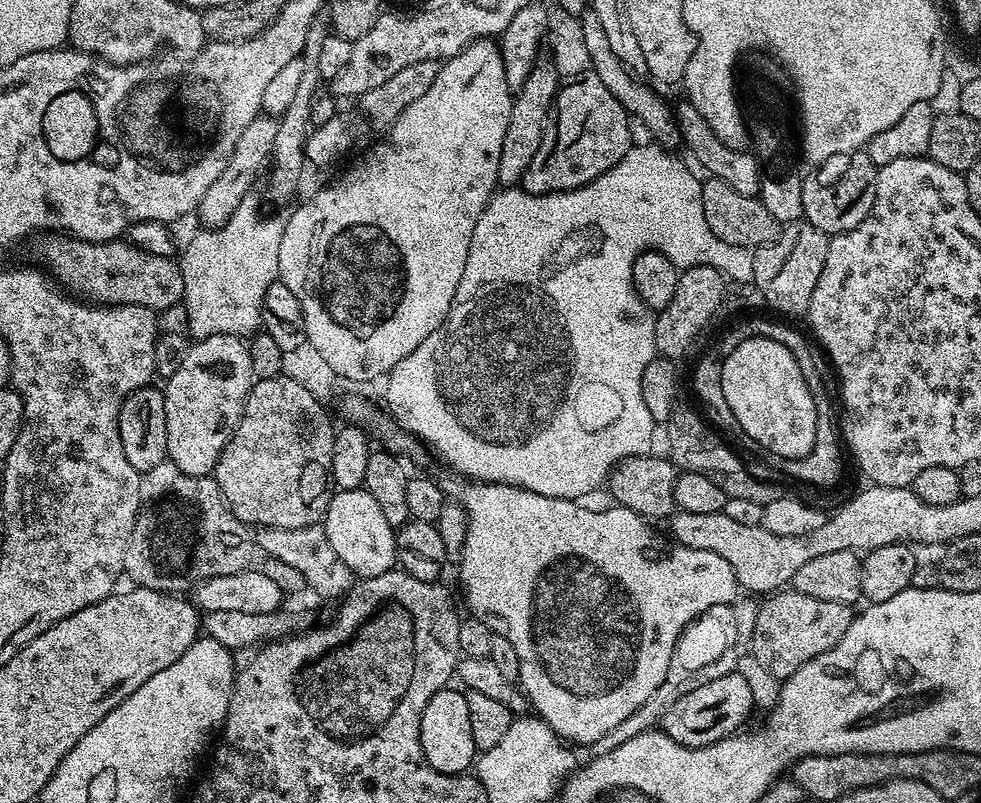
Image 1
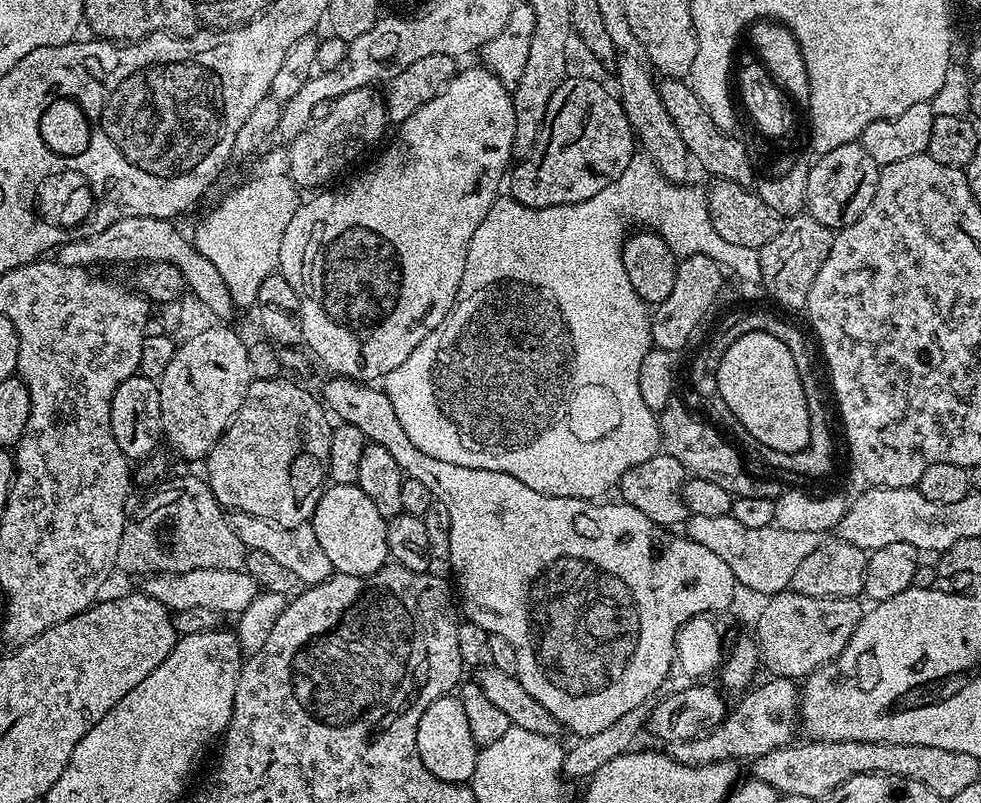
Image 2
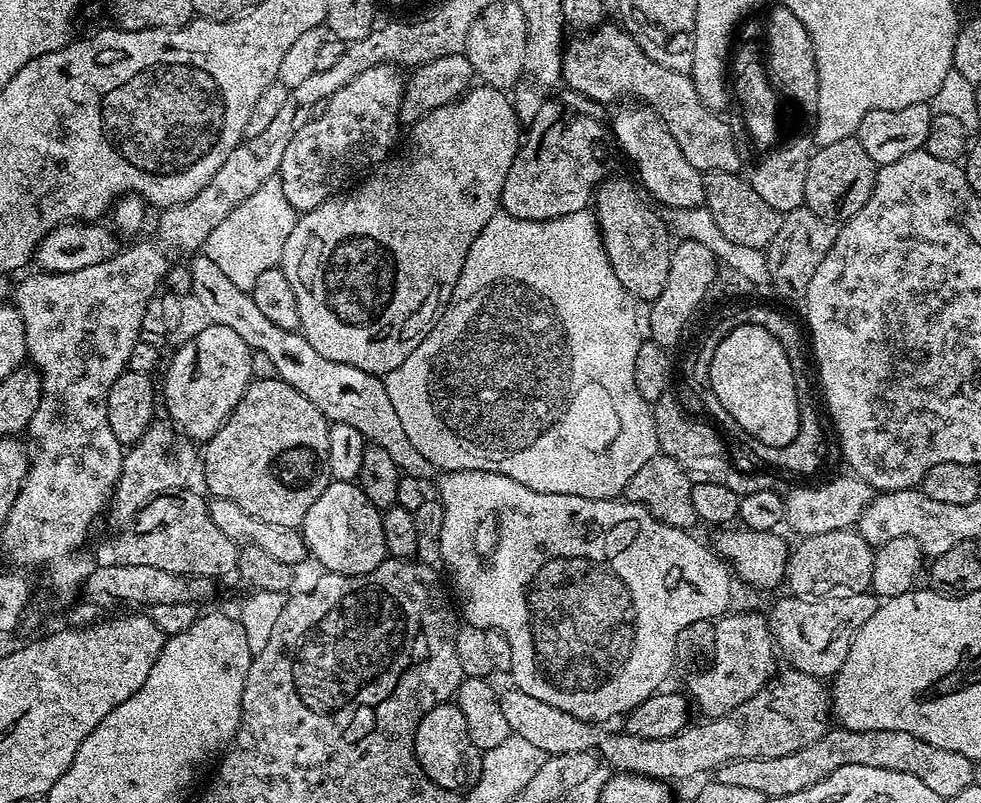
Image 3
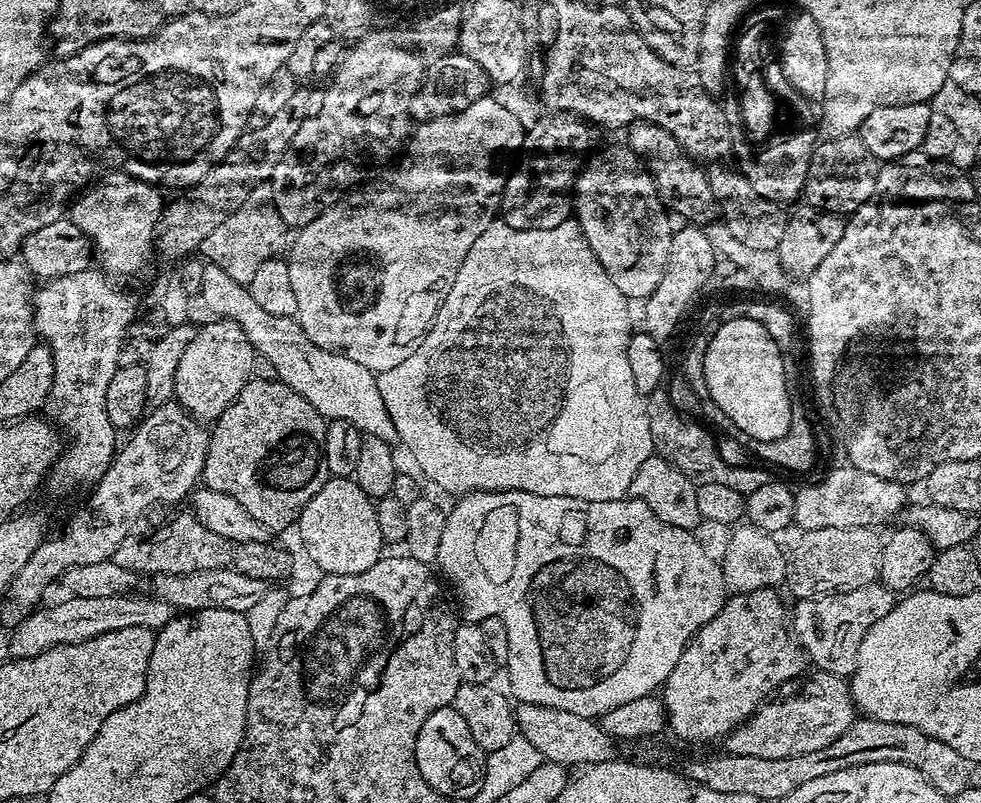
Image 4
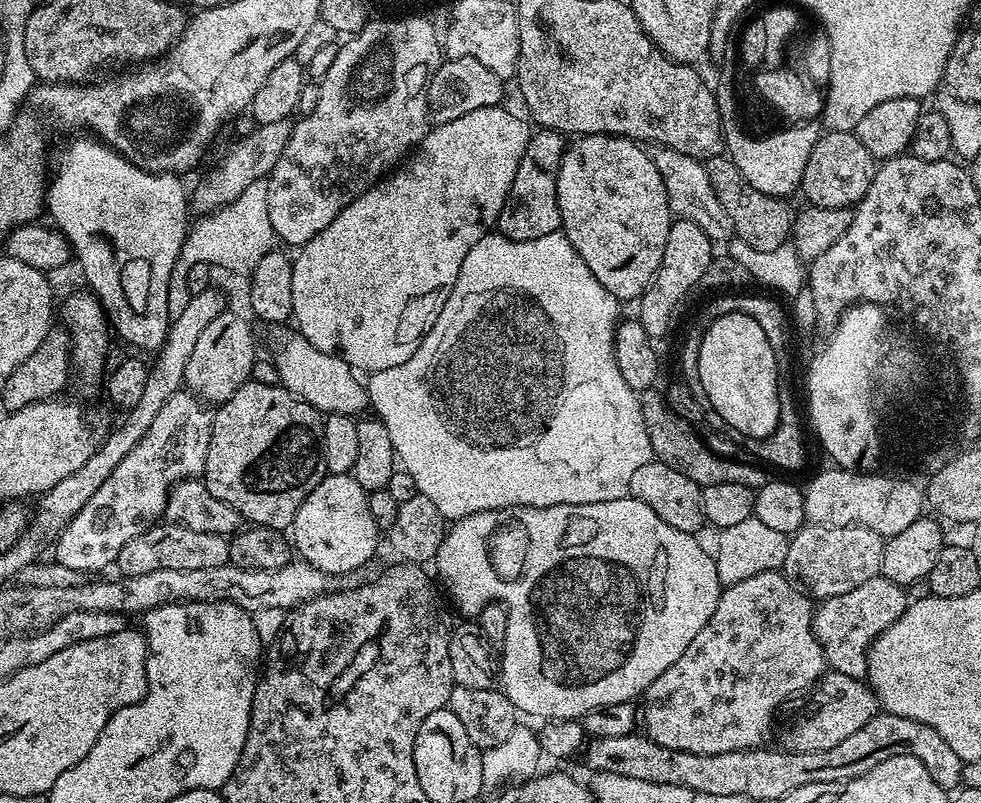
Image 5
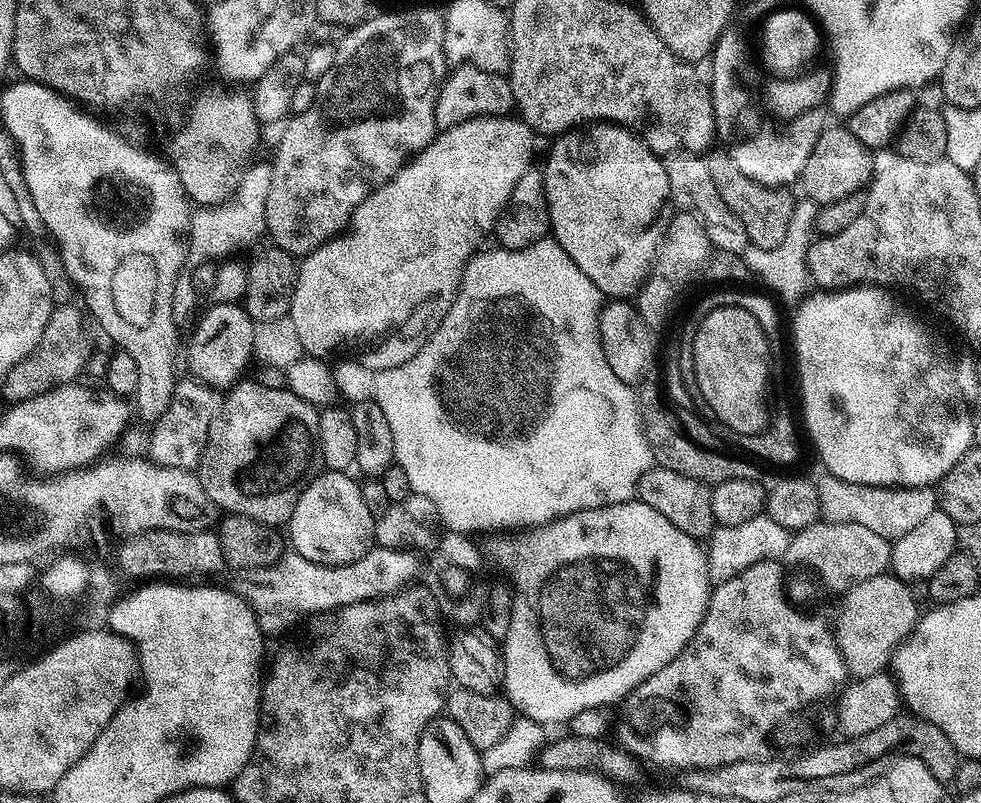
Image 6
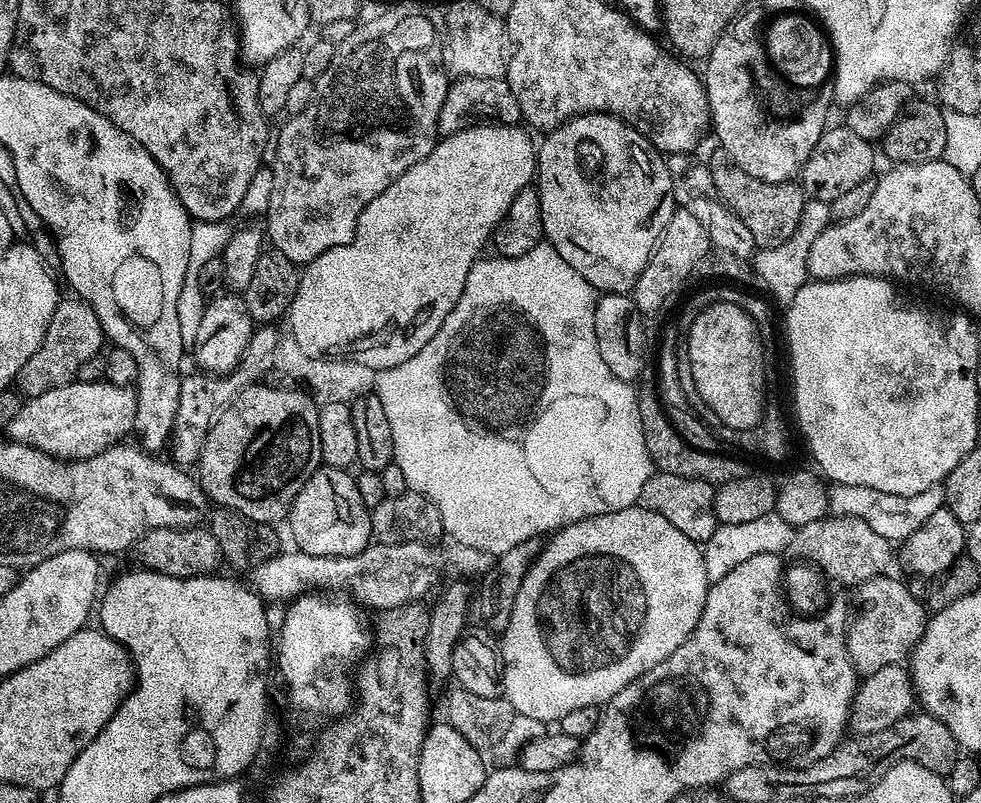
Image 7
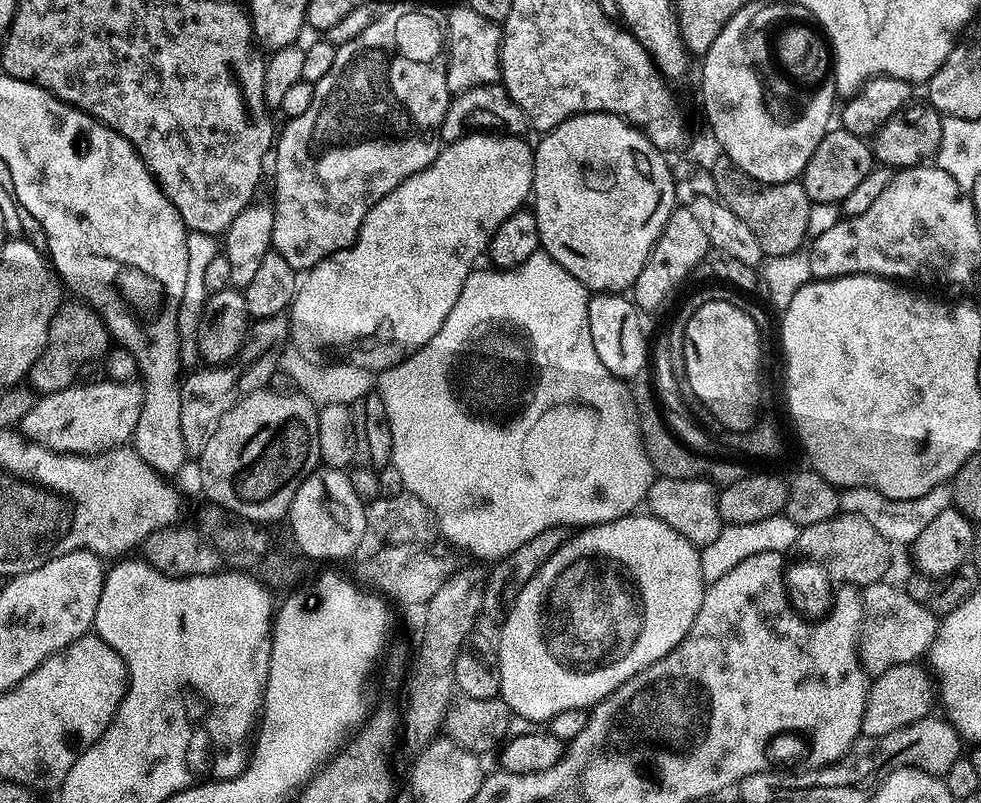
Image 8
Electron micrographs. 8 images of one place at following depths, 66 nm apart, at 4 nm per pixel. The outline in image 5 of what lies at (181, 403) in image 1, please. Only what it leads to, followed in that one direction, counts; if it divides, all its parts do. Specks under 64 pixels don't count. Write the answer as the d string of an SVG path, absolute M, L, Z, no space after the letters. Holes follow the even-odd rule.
M235 310L223 312L198 338L190 362L186 362L184 383L187 391L208 406L224 404L243 384L248 383L251 368L258 359L252 328Z

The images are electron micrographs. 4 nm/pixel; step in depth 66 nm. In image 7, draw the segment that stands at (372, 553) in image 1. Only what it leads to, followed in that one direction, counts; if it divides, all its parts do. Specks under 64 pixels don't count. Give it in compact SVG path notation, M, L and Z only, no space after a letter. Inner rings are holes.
M322 466L294 498L290 521L295 547L315 556L358 554L372 540L372 514L358 494L356 477L343 468Z

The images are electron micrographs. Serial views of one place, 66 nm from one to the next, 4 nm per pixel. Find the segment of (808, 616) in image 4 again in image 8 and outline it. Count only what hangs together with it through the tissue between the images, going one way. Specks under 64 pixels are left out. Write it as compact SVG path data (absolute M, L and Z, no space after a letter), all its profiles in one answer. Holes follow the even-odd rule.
M888 583L870 584L862 592L864 619L858 629L858 647L864 671L872 678L890 670L890 666L919 661L927 653L938 627L938 617L928 607L910 598L903 587Z

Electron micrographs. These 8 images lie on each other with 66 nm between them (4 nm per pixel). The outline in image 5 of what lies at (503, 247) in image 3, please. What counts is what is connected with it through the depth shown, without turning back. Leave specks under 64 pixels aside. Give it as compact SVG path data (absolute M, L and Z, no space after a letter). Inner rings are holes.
M563 231L554 234L542 234L542 238L530 238L526 242L511 240L499 234L486 234L481 240L474 242L470 254L466 254L466 262L462 262L462 270L458 270L458 282L454 282L454 290L450 290L450 298L446 298L434 326L426 334L426 338L422 338L418 350L414 350L414 354L410 354L410 358L406 358L406 362L402 362L398 366L390 366L390 370L378 370L371 373L366 380L366 391L371 411L376 411L373 413L384 423L386 430L390 430L390 442L394 442L397 461L402 465L403 471L408 472L410 478L414 478L417 493L430 498L430 502L434 502L434 506L438 506L438 510L444 516L445 521L455 522L462 519L463 516L469 516L475 512L496 512L499 508L545 508L546 506L562 506L563 504L610 502L628 495L630 477L640 467L646 466L646 462L653 459L653 454L650 446L650 434L646 434L646 422L642 422L639 395L634 390L630 390L630 386L626 386L626 382L622 378L622 370L618 370L616 359L612 353L614 337L618 331L618 321L622 316L620 308L622 308L621 301L617 300L614 294L610 294L610 290L606 290L606 286L602 286L602 282L598 282L598 278L594 278L594 274L590 274L590 266L586 266L586 262L582 262L578 250L574 250L574 246L570 246L570 242L564 236Z

